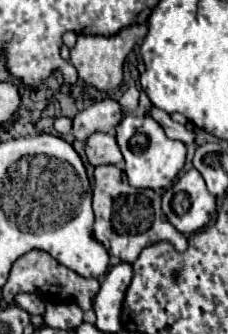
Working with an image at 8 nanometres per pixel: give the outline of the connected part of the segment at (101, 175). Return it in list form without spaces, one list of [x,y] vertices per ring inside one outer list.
[[[98,165],[94,171],[94,237],[104,243],[110,255],[120,257],[126,263],[134,263],[138,253],[154,241],[170,241],[178,251],[186,251],[186,239],[178,233],[160,209],[160,197],[152,189],[136,189],[126,185],[126,173],[116,165]]]

